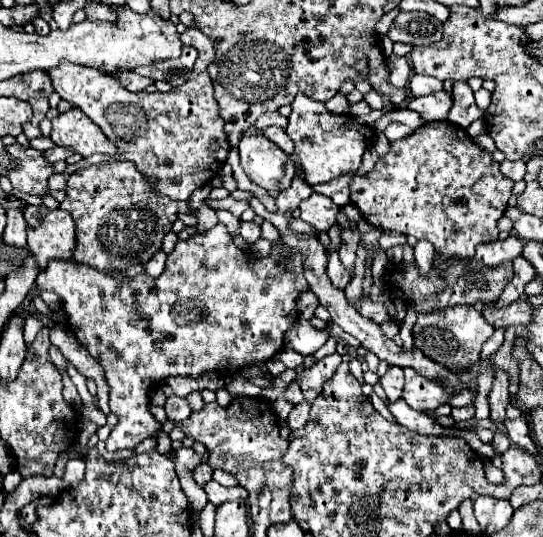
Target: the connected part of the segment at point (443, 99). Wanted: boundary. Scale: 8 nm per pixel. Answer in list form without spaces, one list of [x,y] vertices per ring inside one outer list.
[[[437,91],[425,97],[413,97],[407,105],[409,109],[421,113],[421,117],[429,121],[445,121],[447,111],[451,109],[451,95],[447,91]]]

